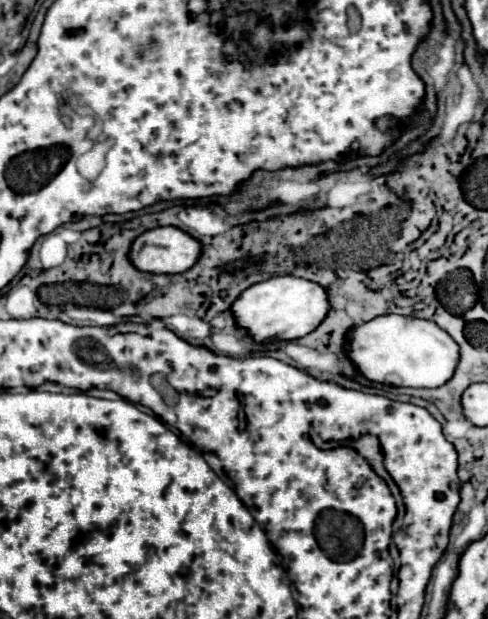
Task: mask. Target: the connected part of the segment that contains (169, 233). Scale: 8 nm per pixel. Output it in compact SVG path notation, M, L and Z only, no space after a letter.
M156 227L134 239L128 259L142 273L176 275L176 273L188 271L196 263L198 255L200 255L200 243L196 239L192 239L188 233L184 233L176 227Z

